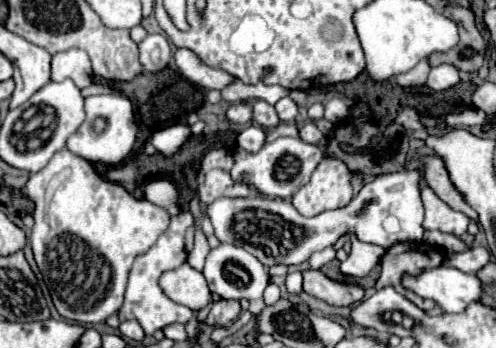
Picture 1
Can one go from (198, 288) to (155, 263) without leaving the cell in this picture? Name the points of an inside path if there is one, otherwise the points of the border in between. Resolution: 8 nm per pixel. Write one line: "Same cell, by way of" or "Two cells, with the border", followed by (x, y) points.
Two cells, with the border (187, 262), (177, 266), (176, 269), (170, 269), (160, 275), (157, 284), (160, 285), (162, 290)

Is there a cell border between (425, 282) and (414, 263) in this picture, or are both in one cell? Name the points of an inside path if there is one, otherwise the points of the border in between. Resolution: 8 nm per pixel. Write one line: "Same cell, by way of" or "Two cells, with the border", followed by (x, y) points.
Two cells, with the border (401, 280), (405, 274), (419, 275), (424, 271), (439, 267)

